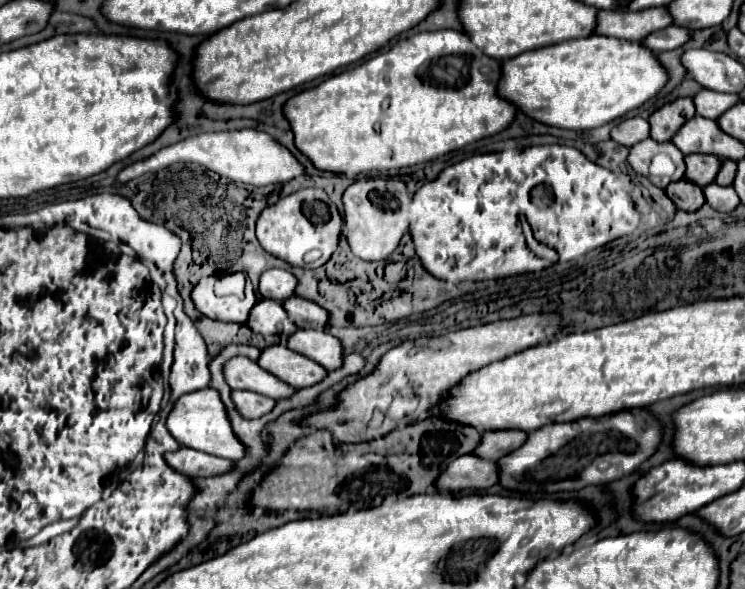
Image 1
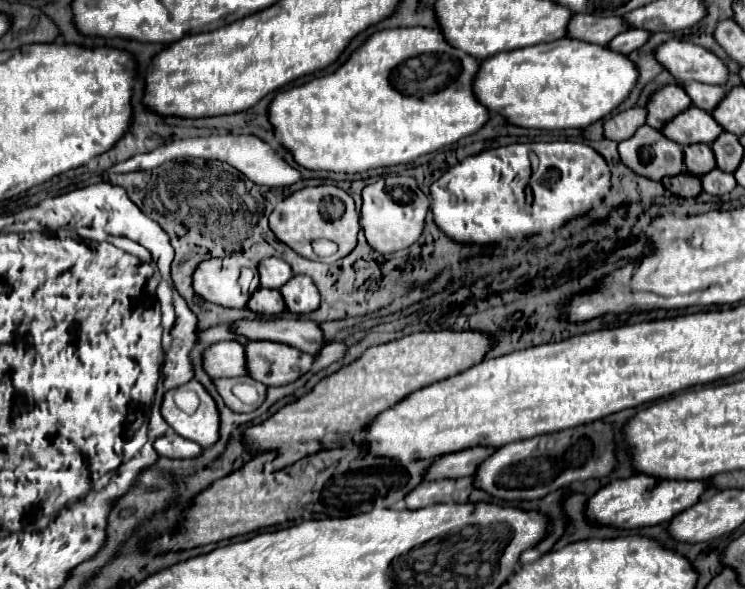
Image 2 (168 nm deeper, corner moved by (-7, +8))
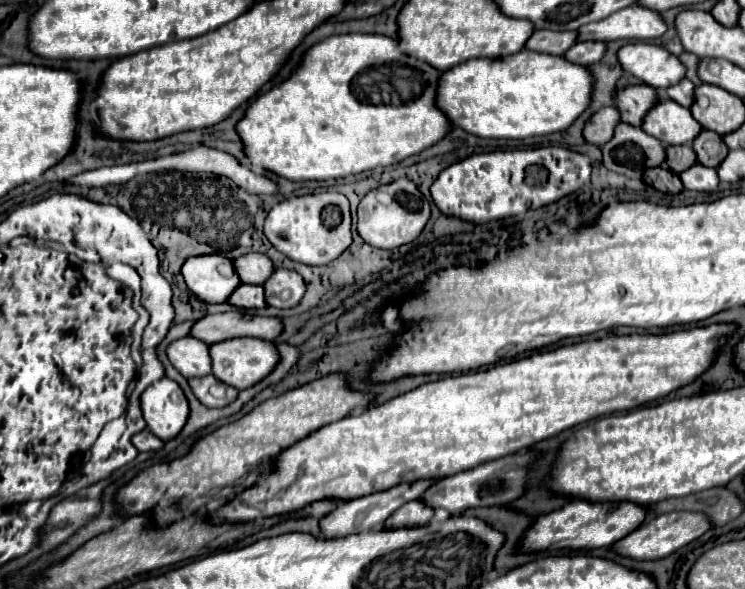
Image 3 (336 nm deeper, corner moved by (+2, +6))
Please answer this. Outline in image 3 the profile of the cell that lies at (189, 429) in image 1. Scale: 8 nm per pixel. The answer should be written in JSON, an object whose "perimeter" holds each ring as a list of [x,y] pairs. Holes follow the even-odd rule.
{"perimeter":[[[162,377],[154,385],[146,387],[140,397],[140,409],[148,431],[162,441],[178,435],[188,419],[188,401],[178,383],[168,377]],[[172,393],[178,395],[178,401],[172,401]]]}

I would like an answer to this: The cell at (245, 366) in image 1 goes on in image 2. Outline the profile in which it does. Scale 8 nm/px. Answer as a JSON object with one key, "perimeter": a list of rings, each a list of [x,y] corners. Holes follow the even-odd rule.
{"perimeter":[[[221,341],[221,343],[211,345],[211,347],[205,351],[205,355],[203,355],[203,365],[205,365],[205,371],[207,371],[213,379],[249,375],[249,371],[245,373],[245,345],[241,345],[241,343],[237,343],[237,341]]]}

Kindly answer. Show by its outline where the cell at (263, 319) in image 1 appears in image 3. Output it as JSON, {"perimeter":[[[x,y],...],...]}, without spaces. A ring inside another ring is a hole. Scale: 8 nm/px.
{"perimeter":[[[240,285],[230,297],[228,303],[240,307],[240,309],[260,309],[266,307],[264,289],[260,285]]]}

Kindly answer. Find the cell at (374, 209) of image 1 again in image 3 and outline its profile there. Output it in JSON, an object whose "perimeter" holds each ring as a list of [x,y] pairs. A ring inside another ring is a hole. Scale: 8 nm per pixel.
{"perimeter":[[[398,179],[370,191],[358,205],[358,233],[366,243],[380,249],[400,247],[414,241],[430,219],[430,201],[418,191],[410,179]]]}

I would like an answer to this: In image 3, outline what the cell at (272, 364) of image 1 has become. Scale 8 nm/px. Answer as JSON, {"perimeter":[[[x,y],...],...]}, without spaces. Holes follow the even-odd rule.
{"perimeter":[[[236,337],[232,341],[220,341],[216,345],[210,345],[210,353],[212,353],[212,375],[218,381],[236,389],[252,387],[256,381],[268,375],[280,359],[274,343],[256,337]]]}

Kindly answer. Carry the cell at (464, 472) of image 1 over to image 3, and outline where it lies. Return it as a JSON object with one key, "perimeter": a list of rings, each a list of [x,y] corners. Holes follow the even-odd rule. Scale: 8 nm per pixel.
{"perimeter":[[[410,501],[402,505],[396,513],[384,521],[384,529],[398,529],[398,527],[416,527],[416,525],[426,525],[428,519],[434,515],[434,509],[426,507],[422,501]]]}

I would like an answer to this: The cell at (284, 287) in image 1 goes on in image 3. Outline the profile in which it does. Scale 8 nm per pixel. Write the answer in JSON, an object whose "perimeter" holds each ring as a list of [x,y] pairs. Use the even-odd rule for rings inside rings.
{"perimeter":[[[246,253],[234,259],[234,269],[242,283],[264,285],[264,281],[272,275],[274,265],[264,253]]]}

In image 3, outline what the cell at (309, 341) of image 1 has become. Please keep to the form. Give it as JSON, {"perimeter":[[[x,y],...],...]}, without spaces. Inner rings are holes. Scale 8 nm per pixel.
{"perimeter":[[[226,311],[216,315],[206,315],[192,325],[190,335],[212,345],[232,337],[258,337],[272,341],[282,331],[280,319],[248,315],[246,311]]]}

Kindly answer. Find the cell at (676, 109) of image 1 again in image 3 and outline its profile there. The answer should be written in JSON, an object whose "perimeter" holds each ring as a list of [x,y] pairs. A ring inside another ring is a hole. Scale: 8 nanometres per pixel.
{"perimeter":[[[634,85],[634,87],[624,87],[614,97],[616,97],[616,107],[620,111],[620,119],[628,125],[640,127],[644,115],[658,101],[658,91],[648,85]]]}

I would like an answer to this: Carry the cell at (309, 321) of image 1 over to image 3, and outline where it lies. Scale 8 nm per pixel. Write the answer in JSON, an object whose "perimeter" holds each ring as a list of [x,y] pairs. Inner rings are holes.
{"perimeter":[[[274,269],[272,277],[264,283],[266,303],[278,309],[290,309],[300,303],[304,297],[306,285],[296,271],[290,269]]]}

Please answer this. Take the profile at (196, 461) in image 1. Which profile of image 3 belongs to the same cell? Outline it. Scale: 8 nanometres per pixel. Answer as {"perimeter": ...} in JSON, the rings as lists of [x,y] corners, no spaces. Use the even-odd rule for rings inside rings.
{"perimeter":[[[140,431],[140,433],[136,433],[134,437],[132,437],[132,445],[138,449],[138,451],[156,451],[156,449],[160,449],[162,447],[162,441],[156,437],[156,435],[152,435],[150,431]]]}

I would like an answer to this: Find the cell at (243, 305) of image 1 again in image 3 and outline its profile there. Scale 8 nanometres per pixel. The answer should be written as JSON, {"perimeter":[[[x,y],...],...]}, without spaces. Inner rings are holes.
{"perimeter":[[[218,253],[190,257],[182,265],[182,275],[184,275],[188,289],[194,295],[198,295],[202,301],[224,303],[228,295],[240,285],[236,271],[232,269],[230,275],[224,275],[218,271],[220,265],[222,269],[232,269],[232,261]]]}

